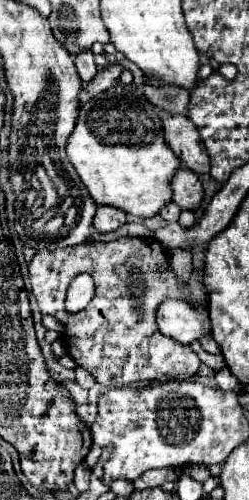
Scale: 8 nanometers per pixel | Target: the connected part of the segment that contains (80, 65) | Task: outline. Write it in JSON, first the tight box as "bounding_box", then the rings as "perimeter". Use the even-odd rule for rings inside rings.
{"bounding_box":[75,51,97,85],"perimeter":[[[87,51],[87,53],[79,53],[79,55],[75,57],[75,65],[77,65],[77,73],[79,73],[79,77],[81,77],[83,85],[91,83],[91,81],[93,81],[93,77],[97,75],[95,57],[93,57],[93,53],[91,53],[91,51]]]}

